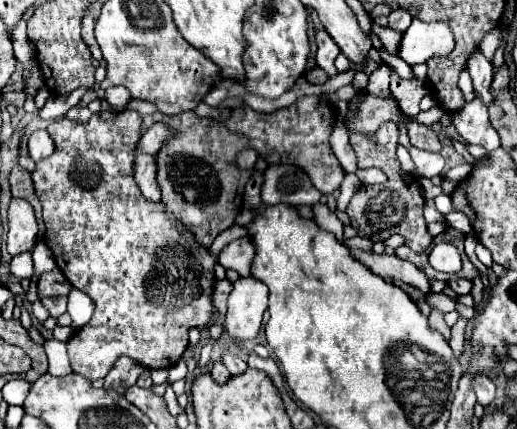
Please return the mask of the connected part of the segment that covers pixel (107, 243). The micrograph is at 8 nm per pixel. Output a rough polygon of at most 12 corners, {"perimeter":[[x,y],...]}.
{"perimeter":[[137,111],[67,117],[31,173],[45,241],[95,301],[103,379],[173,367],[217,259],[133,179]]}

